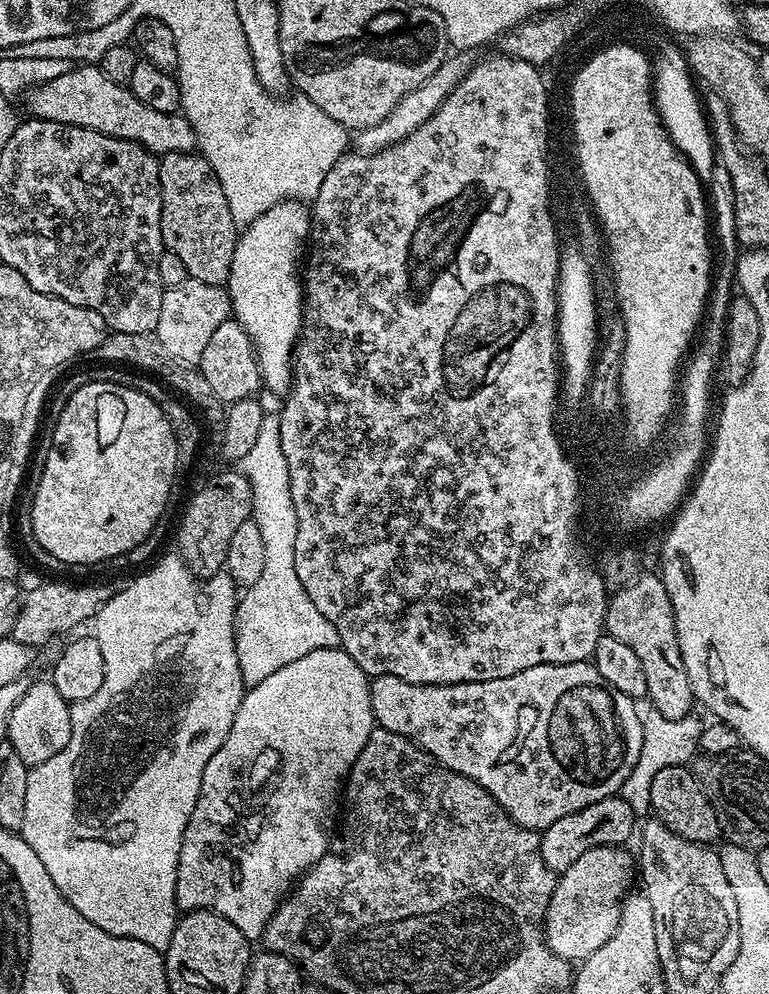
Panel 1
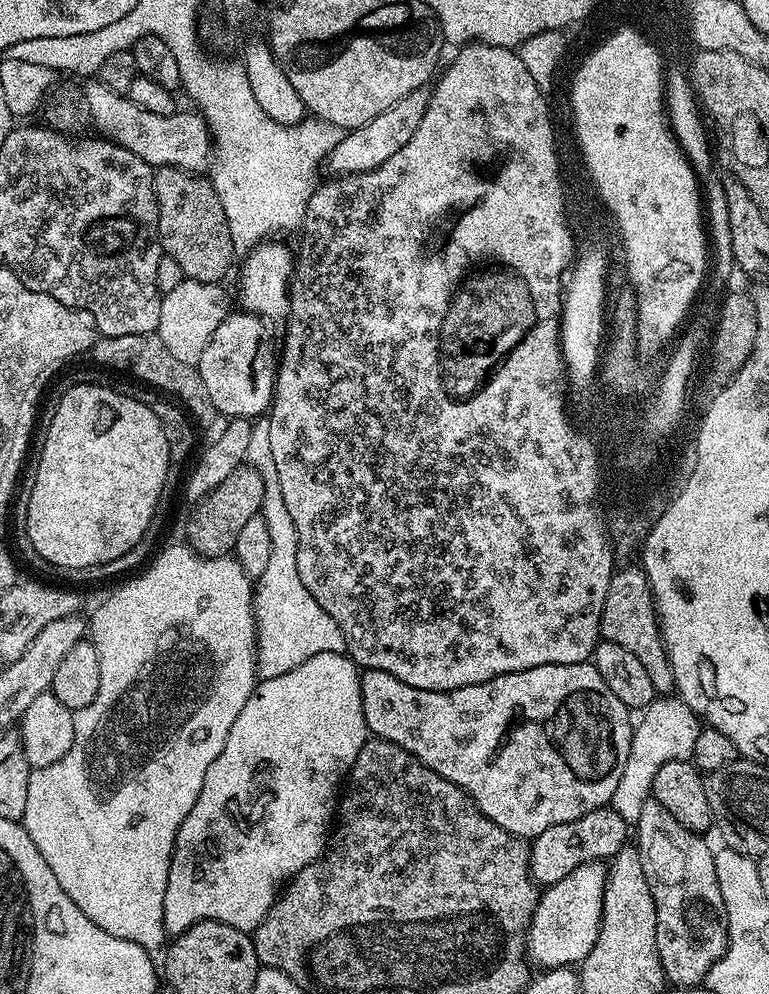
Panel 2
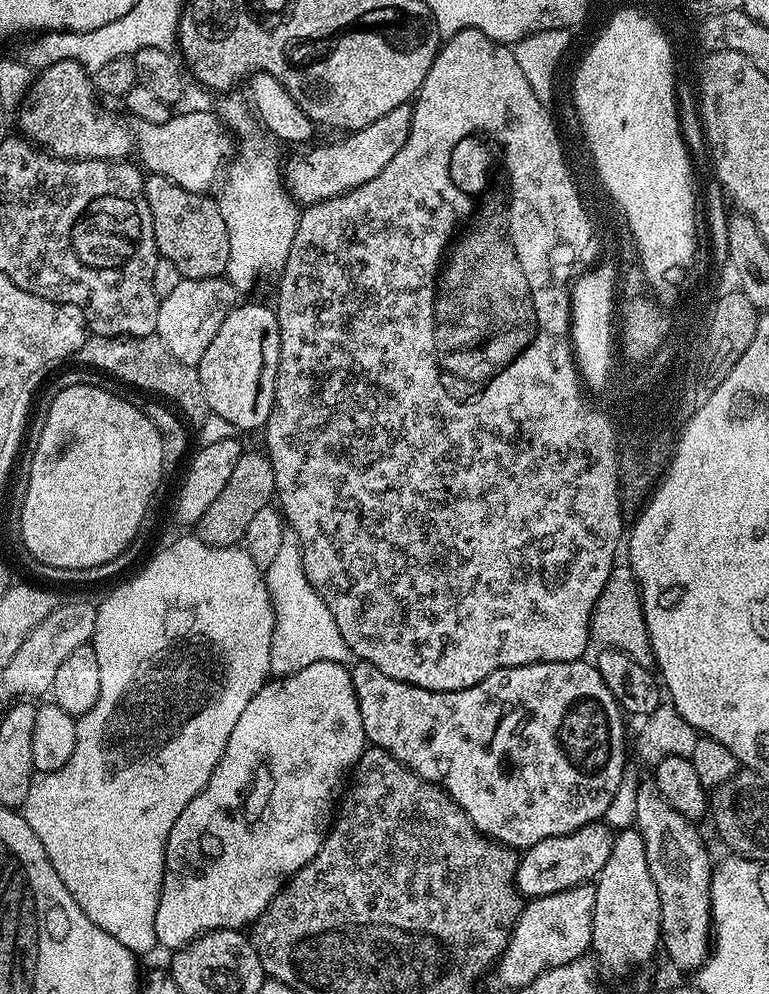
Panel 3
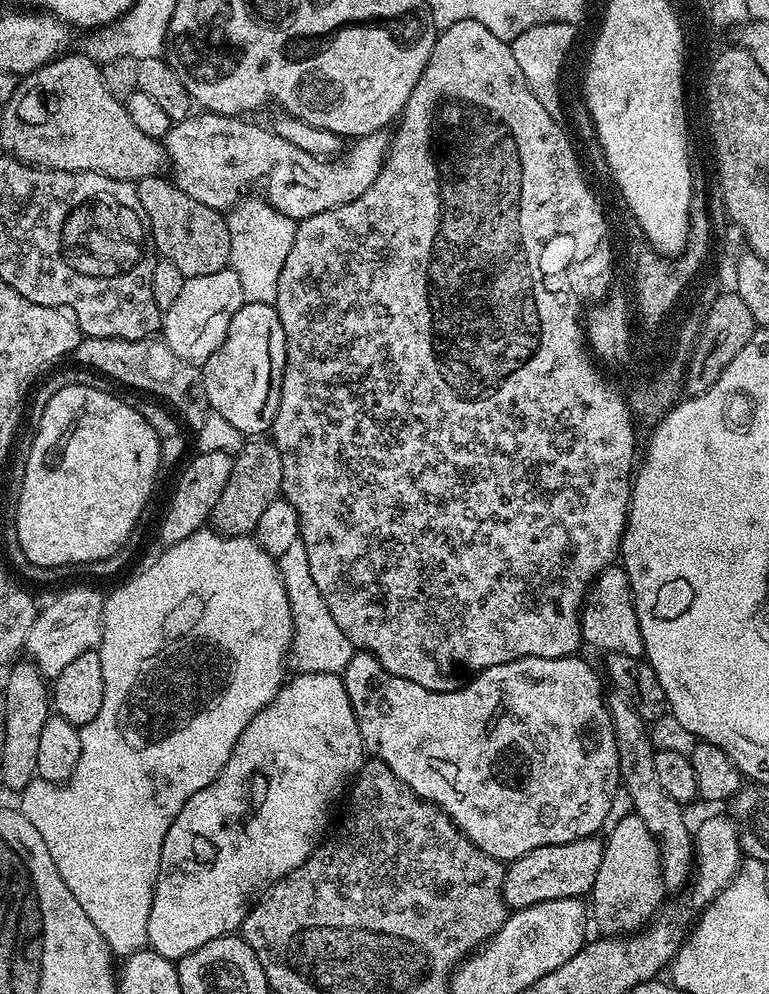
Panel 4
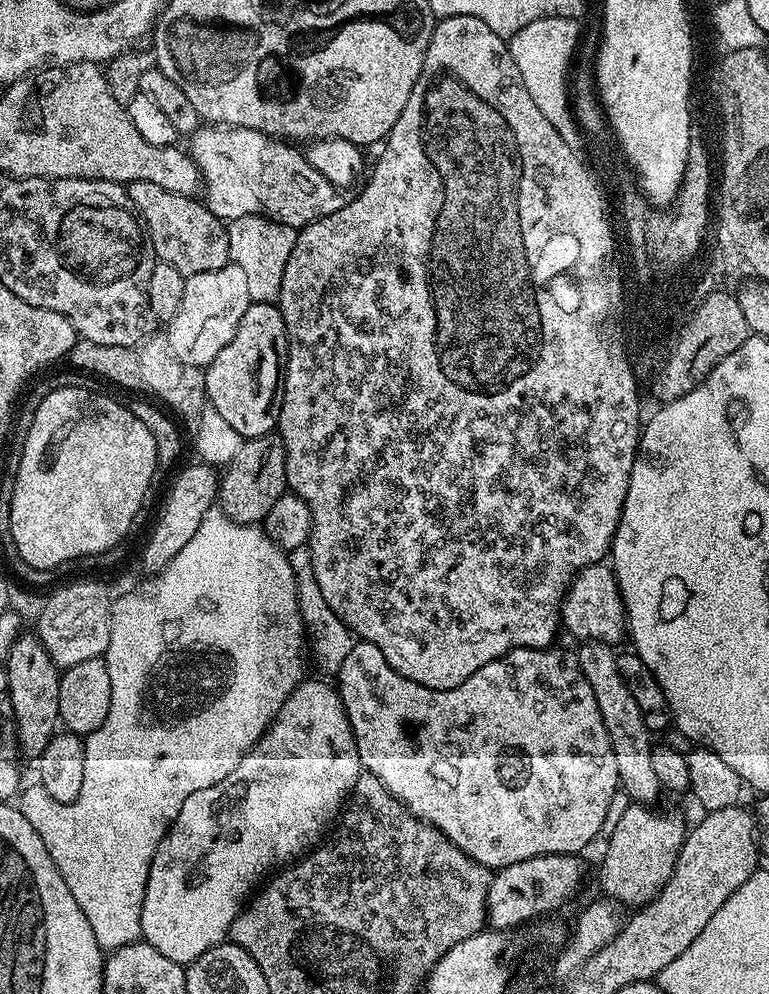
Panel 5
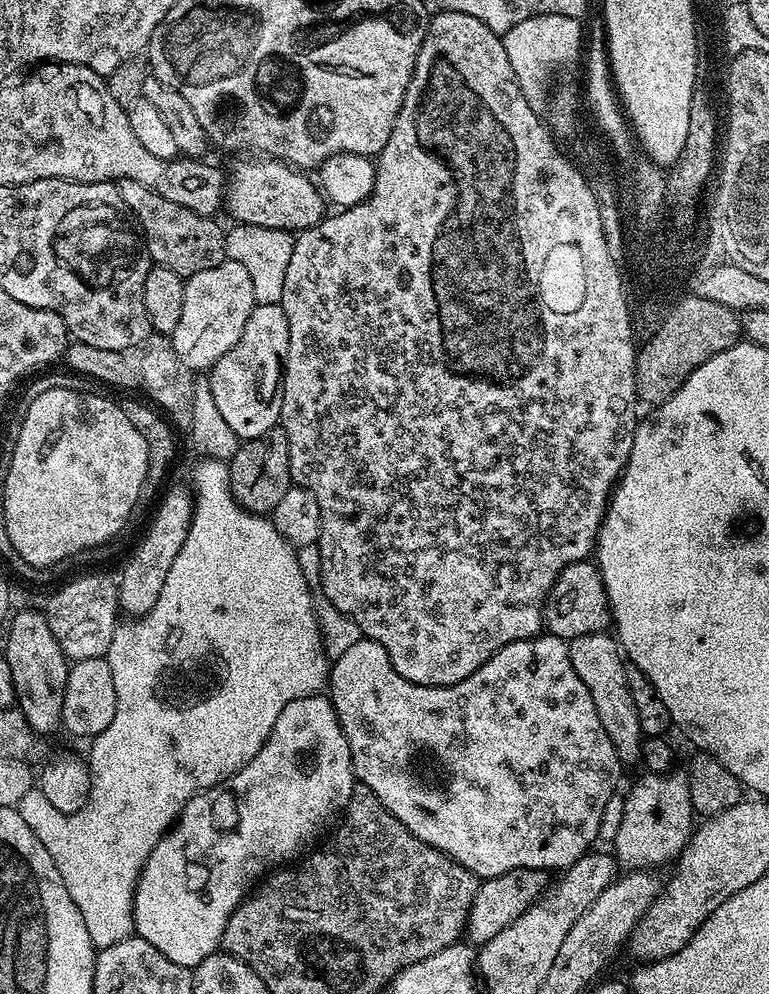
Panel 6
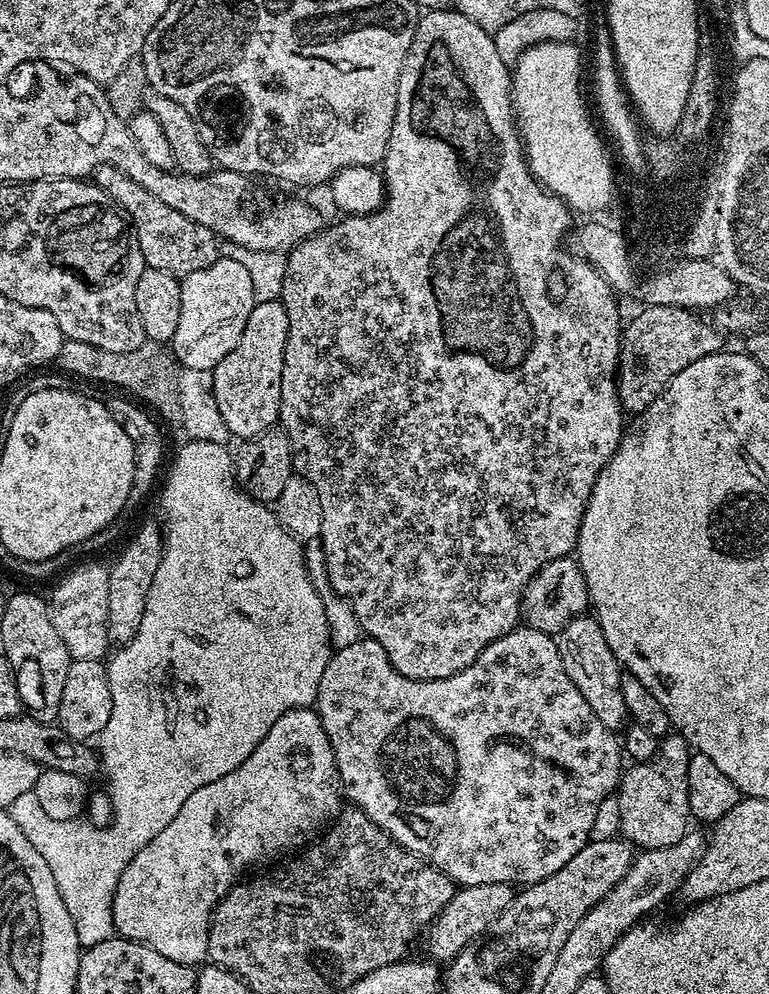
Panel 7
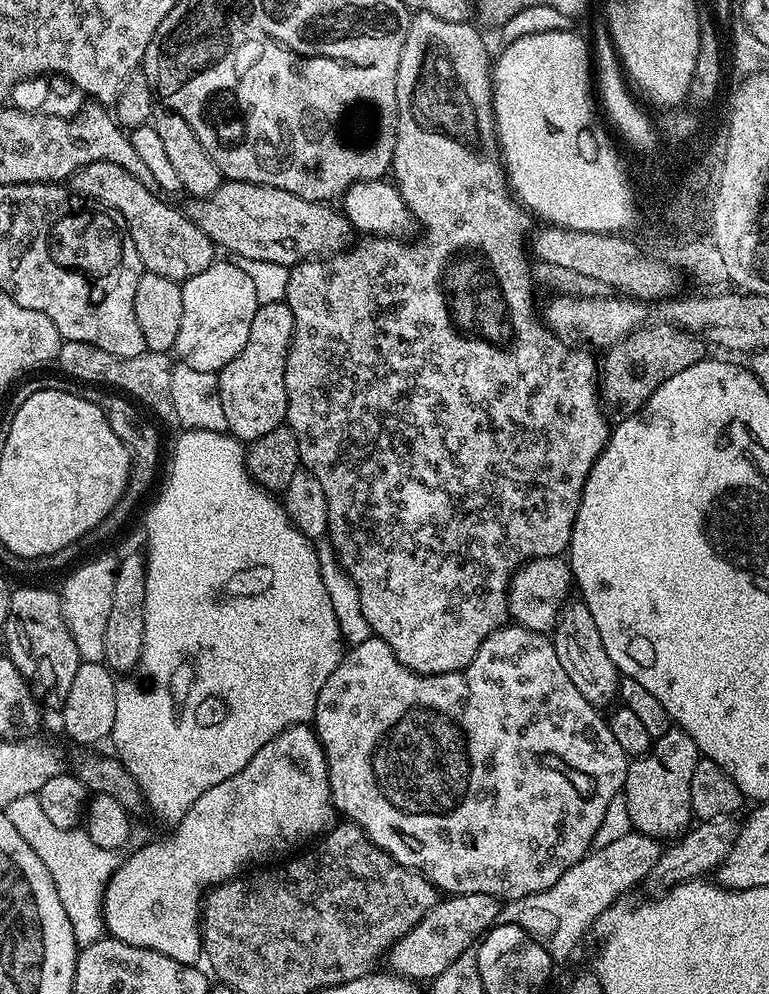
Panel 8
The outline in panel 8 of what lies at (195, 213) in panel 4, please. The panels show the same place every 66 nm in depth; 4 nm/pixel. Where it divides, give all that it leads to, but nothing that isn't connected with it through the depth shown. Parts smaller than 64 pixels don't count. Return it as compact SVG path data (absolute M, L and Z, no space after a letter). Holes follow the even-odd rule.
M103 160L82 166L71 176L70 188L75 195L96 200L122 214L130 238L134 238L134 250L138 250L138 258L144 263L146 272L183 282L194 278L194 274L202 274L202 270L209 268L217 259L216 245L187 214L167 204L163 195L157 194L149 185L138 182L134 174L122 170L122 166L114 162Z

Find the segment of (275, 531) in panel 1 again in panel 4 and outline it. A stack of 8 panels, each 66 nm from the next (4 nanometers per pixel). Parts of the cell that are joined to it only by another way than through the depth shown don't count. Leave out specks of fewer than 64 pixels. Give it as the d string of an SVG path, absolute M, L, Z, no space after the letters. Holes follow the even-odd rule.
M301 540L291 543L286 549L286 554L278 557L278 563L292 615L291 671L296 674L302 672L310 674L343 673L346 662L350 662L354 649L350 638L346 638L338 622L334 622L334 614L330 614L330 606L326 606L326 598L322 598L318 585L314 583L314 577L310 575L310 561L306 558L304 543Z

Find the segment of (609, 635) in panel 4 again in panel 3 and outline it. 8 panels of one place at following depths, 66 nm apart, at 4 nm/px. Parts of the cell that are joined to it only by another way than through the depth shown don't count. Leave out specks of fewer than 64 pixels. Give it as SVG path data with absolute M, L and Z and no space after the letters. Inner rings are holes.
M617 563L612 569L610 578L606 578L606 586L602 586L602 594L598 594L598 602L594 602L594 610L590 618L590 636L595 643L597 640L597 645L622 650L630 654L634 662L647 668L653 667L654 657L650 646L650 634L646 630L640 584L627 563Z

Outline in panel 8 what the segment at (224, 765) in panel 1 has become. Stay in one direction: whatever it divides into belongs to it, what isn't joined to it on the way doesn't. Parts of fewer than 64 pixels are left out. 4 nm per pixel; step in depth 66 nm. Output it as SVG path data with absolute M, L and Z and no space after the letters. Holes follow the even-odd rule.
M295 724L294 727L287 728L282 734L275 736L270 742L266 742L266 746L262 746L262 750L258 750L258 754L254 754L254 758L250 758L248 765L238 774L234 774L234 778L226 778L226 782L218 782L218 786L210 786L210 790L206 790L206 794L202 794L202 798L198 798L198 802L190 806L188 813L171 829L172 834L165 840L156 840L153 844L142 845L129 860L125 859L121 863L104 892L104 926L107 935L130 946L166 954L166 958L174 958L174 962L195 965L196 959L201 959L202 956L202 901L209 889L218 884L225 884L227 880L237 879L245 870L263 865L260 864L263 860L268 860L279 852L288 852L291 848L298 847L303 840L308 840L311 836L323 837L333 823L332 816L334 817L332 791L328 781L328 760L324 757L324 748L320 745L320 739L316 737L315 731L308 724Z

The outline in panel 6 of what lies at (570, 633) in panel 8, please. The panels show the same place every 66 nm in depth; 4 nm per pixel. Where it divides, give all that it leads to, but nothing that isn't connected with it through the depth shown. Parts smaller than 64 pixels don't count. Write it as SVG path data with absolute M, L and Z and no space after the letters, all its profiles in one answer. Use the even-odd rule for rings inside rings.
M607 631L591 632L568 641L568 657L574 666L574 674L582 678L586 690L590 690L590 698L594 698L594 710L598 710L602 730L606 730L606 738L610 738L621 765L639 765L646 737L638 722L638 710L626 678L626 660L619 643Z

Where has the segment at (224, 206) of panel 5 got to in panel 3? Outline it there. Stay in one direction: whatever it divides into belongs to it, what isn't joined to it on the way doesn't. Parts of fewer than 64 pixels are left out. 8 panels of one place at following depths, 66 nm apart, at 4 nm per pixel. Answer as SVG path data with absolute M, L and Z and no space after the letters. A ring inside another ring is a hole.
M412 104L394 106L394 110L382 114L382 118L374 118L370 126L362 126L349 131L345 140L337 144L324 144L321 148L312 148L305 156L287 157L282 168L282 183L288 189L297 205L307 206L341 196L343 192L362 186L362 182L370 182L370 178L378 178L386 165L394 159L394 154L406 146L406 138L412 129ZM215 111L212 112L184 112L181 116L180 113L174 114L166 122L136 120L131 129L138 156L140 152L139 163L149 173L170 178L170 182L186 190L207 193L208 187L216 179L216 183L221 179L226 161L234 152L233 133L223 119Z

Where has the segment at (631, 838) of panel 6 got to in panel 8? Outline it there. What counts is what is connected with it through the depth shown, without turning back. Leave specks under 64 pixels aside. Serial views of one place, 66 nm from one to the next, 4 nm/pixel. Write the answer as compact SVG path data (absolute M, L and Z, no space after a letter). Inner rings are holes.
M678 726L669 728L666 734L655 737L651 748L645 756L635 757L628 765L626 782L622 793L622 804L628 811L628 820L633 829L647 836L654 836L657 840L667 841L667 836L671 838L679 837L688 831L693 823L692 803L690 802L690 778L694 778L694 766L701 760L698 746L694 746L694 738L686 734Z

